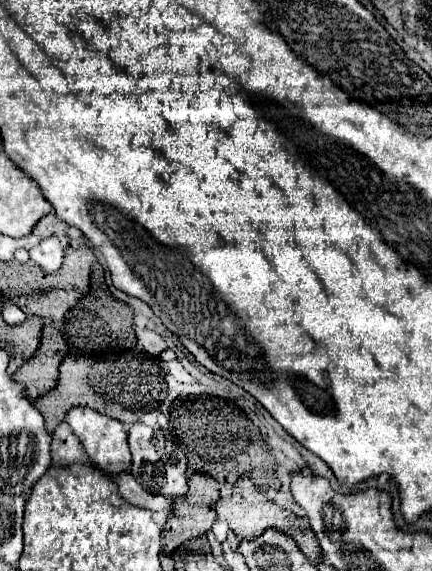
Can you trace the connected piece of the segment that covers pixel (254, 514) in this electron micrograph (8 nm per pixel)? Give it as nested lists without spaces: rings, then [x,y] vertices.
[[[242,475],[236,485],[234,485],[234,495],[230,497],[222,497],[218,499],[216,503],[216,513],[218,513],[218,519],[226,521],[230,525],[230,529],[236,533],[238,539],[256,539],[262,535],[264,529],[268,527],[276,527],[280,531],[284,531],[286,535],[290,535],[296,545],[300,547],[300,551],[306,555],[306,553],[320,553],[320,545],[318,545],[318,539],[316,535],[312,535],[312,529],[310,529],[310,523],[308,523],[308,517],[306,513],[300,509],[300,505],[294,503],[294,499],[290,497],[290,485],[284,485],[284,489],[288,489],[288,493],[280,495],[278,491],[260,491],[258,485],[252,483],[252,479],[248,475]]]

